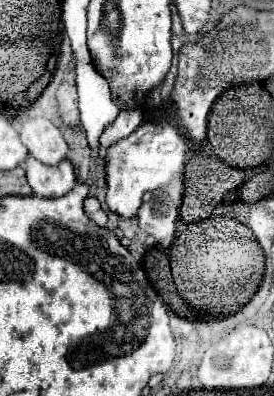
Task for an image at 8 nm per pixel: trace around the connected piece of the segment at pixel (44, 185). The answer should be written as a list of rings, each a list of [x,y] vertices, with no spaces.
[[[31,154],[25,160],[27,180],[33,188],[33,194],[43,198],[57,198],[67,194],[75,186],[75,172],[73,162],[69,158],[63,158],[59,164],[49,166],[33,158]]]

